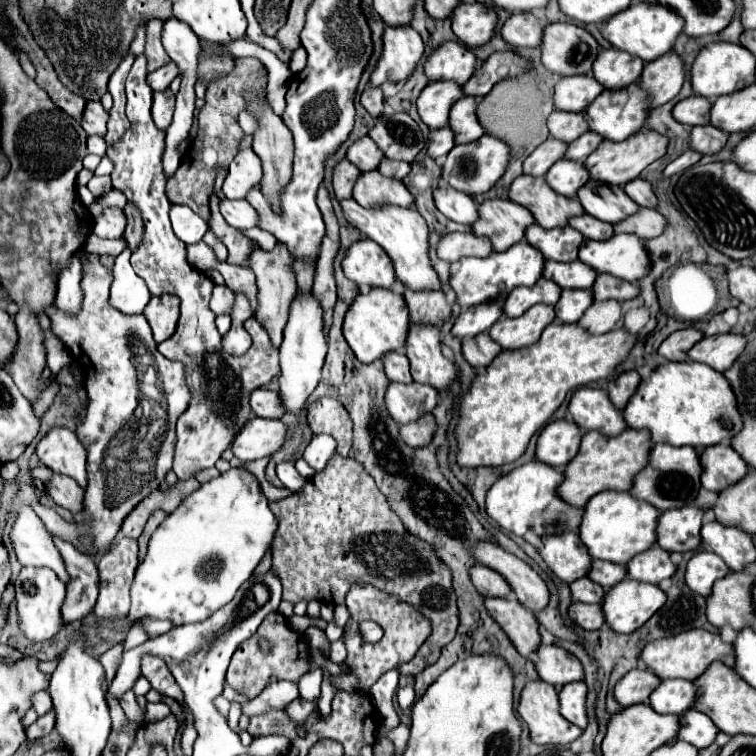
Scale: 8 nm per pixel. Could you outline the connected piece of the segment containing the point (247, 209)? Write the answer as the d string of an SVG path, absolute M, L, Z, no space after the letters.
M221 199L221 215L235 229L249 229L257 225L257 213L245 199Z

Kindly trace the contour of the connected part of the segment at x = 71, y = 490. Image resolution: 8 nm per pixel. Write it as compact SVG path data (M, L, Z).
M53 473L51 479L45 483L49 497L65 507L65 509L73 509L79 511L83 507L83 497L85 497L85 489L81 489L71 477L65 477L61 473Z

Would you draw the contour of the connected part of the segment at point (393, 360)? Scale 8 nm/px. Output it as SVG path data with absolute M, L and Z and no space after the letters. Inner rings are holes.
M389 351L383 357L383 365L385 365L385 373L389 377L389 381L397 381L397 383L411 383L411 373L409 373L409 361L403 353L399 351Z

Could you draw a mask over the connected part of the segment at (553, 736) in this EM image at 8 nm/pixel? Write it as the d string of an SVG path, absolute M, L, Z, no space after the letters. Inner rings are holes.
M541 679L527 681L523 687L519 715L529 725L531 741L537 745L565 745L583 733L561 717L555 687Z

